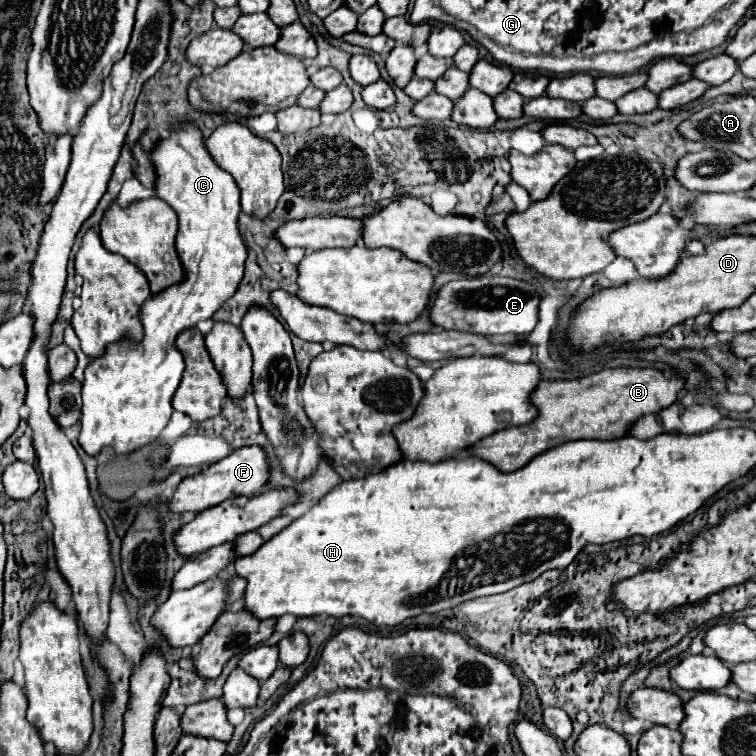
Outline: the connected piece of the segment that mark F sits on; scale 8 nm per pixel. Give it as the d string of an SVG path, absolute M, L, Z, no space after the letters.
M242 447L232 451L228 457L220 459L218 463L212 463L212 467L194 473L190 477L184 477L172 499L166 503L166 507L172 513L200 513L208 507L214 507L226 499L240 497L240 495L256 495L262 485L268 481L268 465L266 465L266 455L260 447Z

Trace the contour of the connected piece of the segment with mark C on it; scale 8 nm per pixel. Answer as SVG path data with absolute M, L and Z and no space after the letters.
M192 121L174 123L170 135L152 149L156 171L156 195L178 215L176 251L186 279L152 295L142 307L142 343L116 343L106 355L92 361L84 371L80 447L96 457L106 447L116 455L128 455L150 445L164 431L172 415L172 395L184 373L184 359L174 347L180 331L210 319L214 311L234 295L246 261L246 247L238 233L240 189L230 173L220 169L204 147L204 135Z

